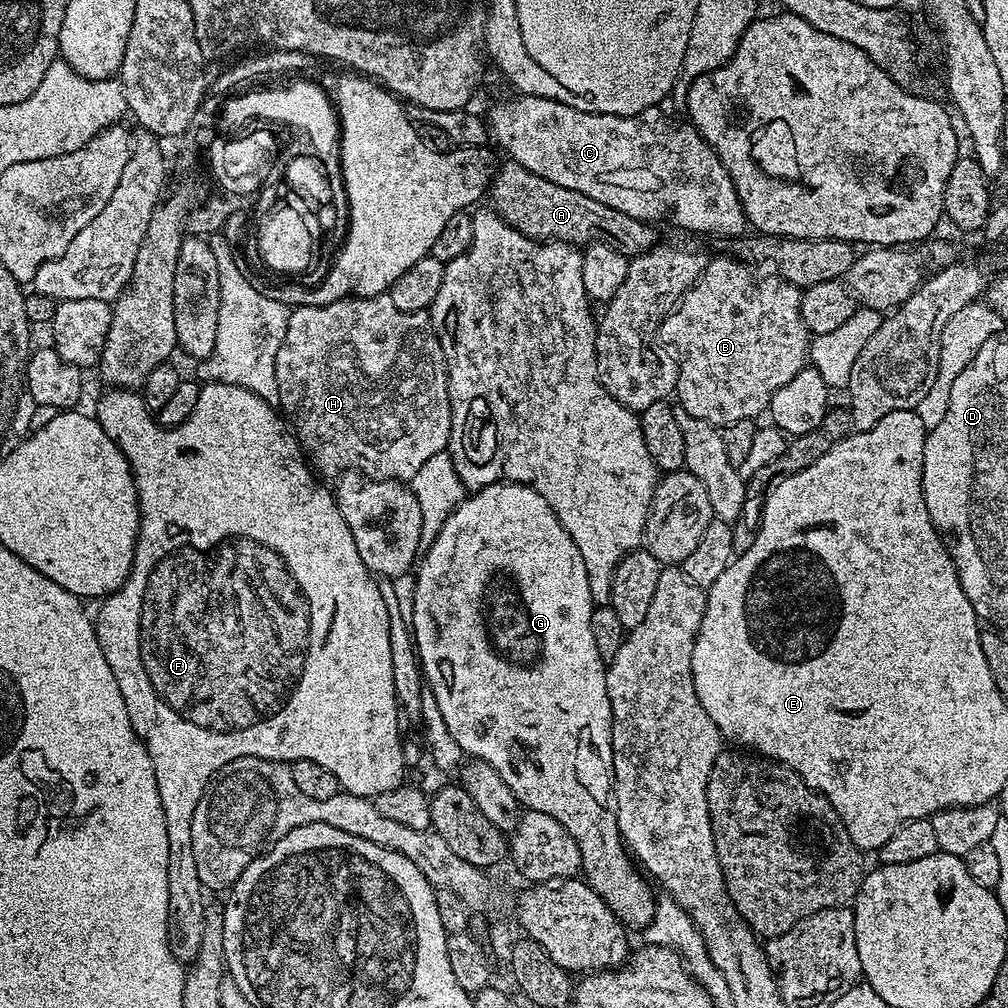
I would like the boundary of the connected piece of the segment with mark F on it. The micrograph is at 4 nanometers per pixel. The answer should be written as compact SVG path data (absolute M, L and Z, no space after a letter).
M208 382L201 387L198 406L194 406L194 414L190 414L190 418L175 426L161 426L146 408L143 395L137 391L113 388L106 391L105 396L97 402L94 415L102 430L106 430L109 438L122 450L132 468L140 503L140 537L136 540L136 557L126 582L119 590L99 601L100 613L95 613L94 623L102 654L126 702L132 729L148 751L154 769L154 788L162 813L162 831L170 846L166 866L166 890L170 894L168 941L176 963L188 966L195 960L198 946L202 946L206 903L206 889L198 878L198 866L194 863L192 819L196 803L204 796L204 789L213 783L214 777L230 762L247 756L281 762L318 762L318 766L326 766L326 770L338 778L343 791L369 798L399 788L405 779L404 740L400 736L402 713L396 702L394 673L390 667L390 614L386 614L386 602L382 602L382 590L377 577L369 572L366 562L362 562L358 554L358 546L354 546L354 534L350 534L350 526L346 526L346 518L342 518L342 510L338 510L335 495L329 489L327 492L312 477L313 469L304 449L300 447L300 441L296 439L285 417L273 405L242 386Z

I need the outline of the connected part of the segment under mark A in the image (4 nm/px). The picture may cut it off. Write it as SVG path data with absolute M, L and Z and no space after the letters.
M504 162L490 185L491 211L499 214L514 230L526 234L531 240L559 242L573 246L605 244L614 246L618 254L626 257L641 256L657 247L656 232L651 223L630 218L622 210L614 210L603 202L594 202L578 190L566 190L554 182L546 182L538 174L526 170L520 164Z

